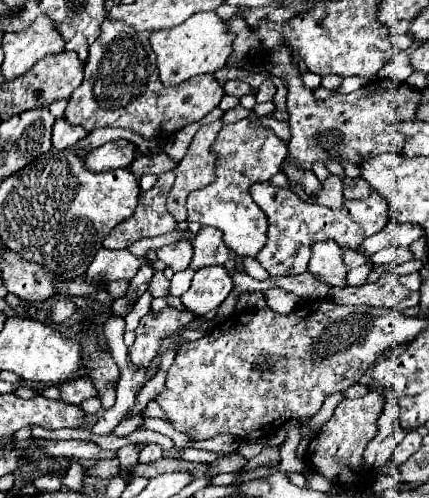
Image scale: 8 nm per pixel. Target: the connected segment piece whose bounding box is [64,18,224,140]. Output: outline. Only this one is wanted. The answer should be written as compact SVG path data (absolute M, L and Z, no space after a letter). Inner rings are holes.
M106 18L102 24L102 34L100 38L90 46L90 56L84 64L84 80L82 84L72 92L64 118L70 124L78 124L86 130L96 130L96 128L104 128L104 126L112 126L112 128L128 128L134 130L136 134L140 134L146 140L152 138L164 138L164 136L172 136L176 134L180 128L202 120L210 110L214 110L222 96L224 90L218 86L218 82L214 80L214 76L210 74L200 74L190 78L190 82L182 82L176 88L166 88L160 78L158 78L158 66L156 66L156 54L148 42L150 38L150 30L138 32L132 26L128 26L126 22L118 22L118 20L110 20Z

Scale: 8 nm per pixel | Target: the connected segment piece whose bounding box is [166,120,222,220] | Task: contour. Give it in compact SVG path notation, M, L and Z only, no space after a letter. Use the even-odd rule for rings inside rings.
M222 120L200 126L196 136L190 142L190 148L182 162L174 168L176 182L168 192L166 208L176 220L186 220L186 196L192 190L204 188L214 182L216 172L216 154L212 152L212 144L222 128Z

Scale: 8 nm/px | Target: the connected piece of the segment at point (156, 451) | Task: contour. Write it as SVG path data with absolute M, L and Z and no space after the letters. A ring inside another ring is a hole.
M148 444L148 446L144 446L142 450L140 450L140 460L142 462L152 462L152 460L158 460L158 458L162 458L162 448L160 446L156 446L156 444Z

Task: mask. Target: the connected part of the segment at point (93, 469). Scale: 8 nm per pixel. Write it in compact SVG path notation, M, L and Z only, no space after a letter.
M118 458L100 460L94 466L84 468L84 474L94 476L94 478L114 478L114 476L122 476L122 466L120 466Z

